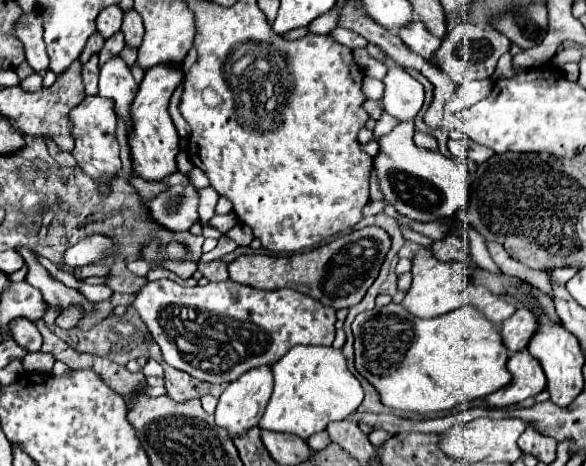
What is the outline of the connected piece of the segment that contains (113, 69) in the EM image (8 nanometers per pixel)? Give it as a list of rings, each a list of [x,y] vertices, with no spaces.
[[[112,56],[106,64],[100,66],[100,82],[98,90],[106,98],[114,98],[116,102],[116,114],[126,120],[126,130],[130,130],[130,118],[128,118],[128,106],[134,100],[134,94],[138,90],[128,64],[122,60],[122,56]]]

